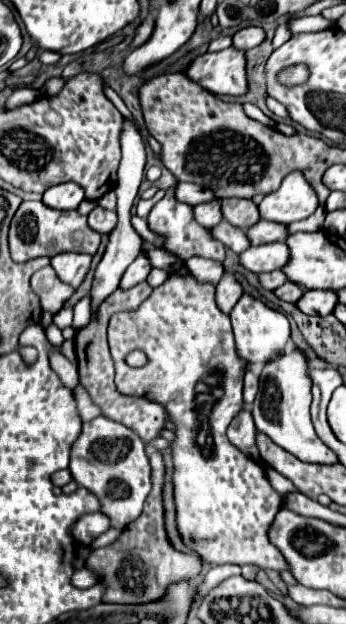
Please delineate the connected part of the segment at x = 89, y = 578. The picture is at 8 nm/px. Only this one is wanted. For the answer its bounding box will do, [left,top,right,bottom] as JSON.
[72,568,96,588]

